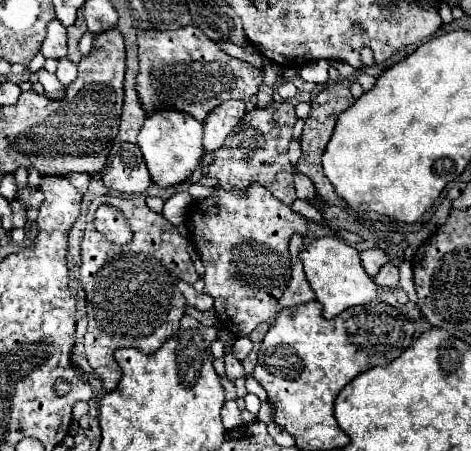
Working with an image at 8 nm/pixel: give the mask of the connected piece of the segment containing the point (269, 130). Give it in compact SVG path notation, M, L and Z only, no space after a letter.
M272 102L264 110L250 110L244 114L236 130L226 138L224 146L214 152L214 162L208 168L210 176L218 178L218 186L222 190L238 190L246 192L250 184L260 184L272 192L284 204L292 204L296 200L294 192L294 168L288 160L288 146L292 140L296 116L294 106L290 102Z

